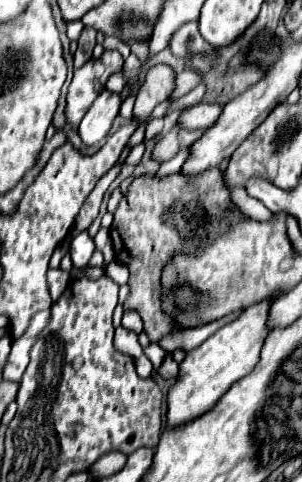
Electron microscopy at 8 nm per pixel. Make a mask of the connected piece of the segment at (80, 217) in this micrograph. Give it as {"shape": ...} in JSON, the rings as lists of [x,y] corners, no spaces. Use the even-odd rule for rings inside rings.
{"shape":[[[113,166],[113,168],[97,182],[97,186],[95,186],[93,192],[87,196],[83,208],[79,210],[79,214],[77,214],[77,218],[75,218],[75,224],[73,224],[73,230],[71,230],[73,234],[79,234],[81,230],[87,230],[87,228],[91,226],[91,222],[97,218],[101,200],[103,200],[103,196],[105,196],[105,190],[109,188],[109,184],[115,180],[117,174],[119,174],[119,166]]]}

